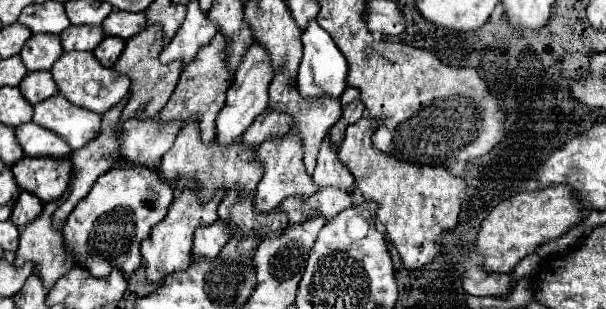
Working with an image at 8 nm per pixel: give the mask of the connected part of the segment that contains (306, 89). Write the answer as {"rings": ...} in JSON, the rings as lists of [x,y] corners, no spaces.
{"rings":[[[315,19],[309,23],[301,41],[303,41],[303,59],[297,75],[299,95],[303,99],[325,99],[325,97],[339,99],[341,93],[345,91],[345,77],[347,77],[347,61],[343,53],[337,49],[331,35],[317,25]]]}

